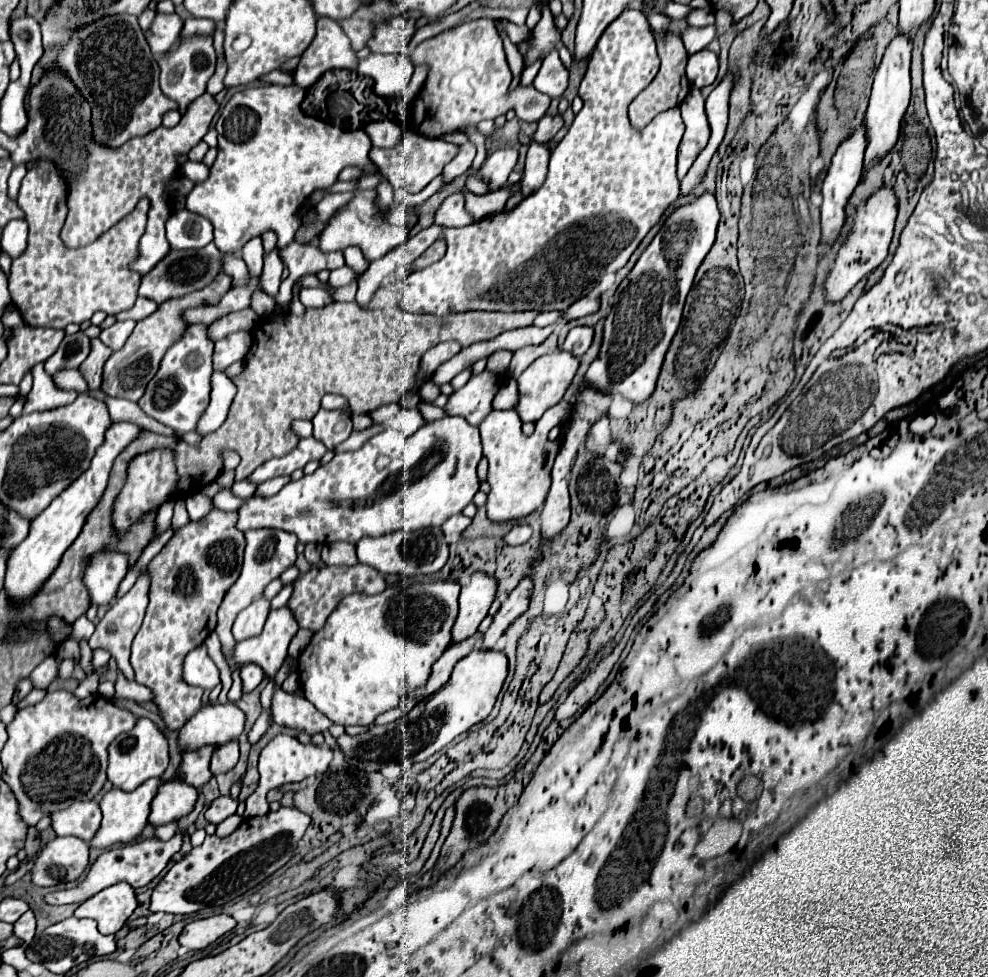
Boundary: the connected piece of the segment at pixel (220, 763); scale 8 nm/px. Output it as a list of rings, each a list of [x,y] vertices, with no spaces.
[[[232,740],[228,744],[222,744],[220,748],[214,750],[212,754],[212,762],[210,762],[210,770],[214,774],[222,774],[222,772],[230,772],[238,762],[238,740]]]

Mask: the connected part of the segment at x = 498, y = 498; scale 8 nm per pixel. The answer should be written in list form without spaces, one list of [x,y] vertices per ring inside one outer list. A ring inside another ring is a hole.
[[[561,400],[546,410],[538,420],[536,426],[539,427],[535,427],[536,430],[532,436],[518,436],[516,440],[511,440],[511,436],[522,434],[522,420],[516,410],[503,412],[493,410],[480,424],[484,456],[490,462],[488,478],[486,478],[490,484],[490,492],[488,492],[488,500],[486,500],[486,514],[492,522],[516,522],[536,510],[542,510],[542,504],[546,500],[546,494],[548,494],[550,482],[552,482],[550,472],[552,472],[554,458],[572,424],[571,412],[571,404]],[[555,426],[560,426],[560,436],[556,440],[548,440],[548,434]]]

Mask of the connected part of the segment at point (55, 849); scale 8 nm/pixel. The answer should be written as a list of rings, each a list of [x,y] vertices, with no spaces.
[[[76,836],[50,840],[36,858],[32,882],[36,886],[56,886],[60,882],[78,880],[90,864],[90,846]]]

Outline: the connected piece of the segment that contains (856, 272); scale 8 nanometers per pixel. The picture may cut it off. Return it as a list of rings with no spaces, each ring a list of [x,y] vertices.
[[[880,188],[878,192],[874,192],[868,202],[864,206],[858,208],[856,220],[854,220],[854,228],[850,232],[850,236],[844,240],[838,256],[836,256],[836,264],[830,270],[828,278],[826,278],[826,290],[828,290],[828,300],[836,302],[842,296],[848,294],[848,290],[862,280],[868,272],[872,272],[886,256],[888,256],[888,246],[892,240],[892,232],[894,232],[894,220],[896,220],[896,196],[890,188]]]

